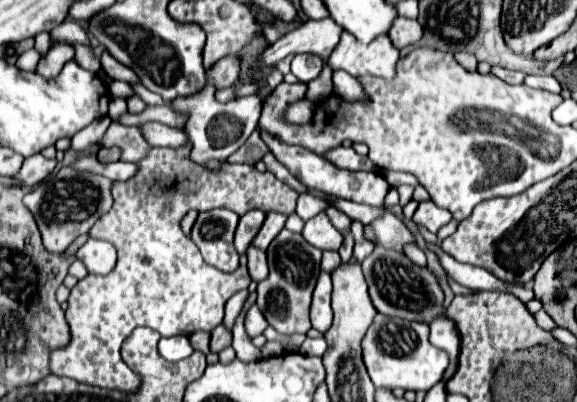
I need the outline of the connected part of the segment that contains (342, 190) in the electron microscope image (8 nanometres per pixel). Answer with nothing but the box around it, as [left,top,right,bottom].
[261,132,390,207]

